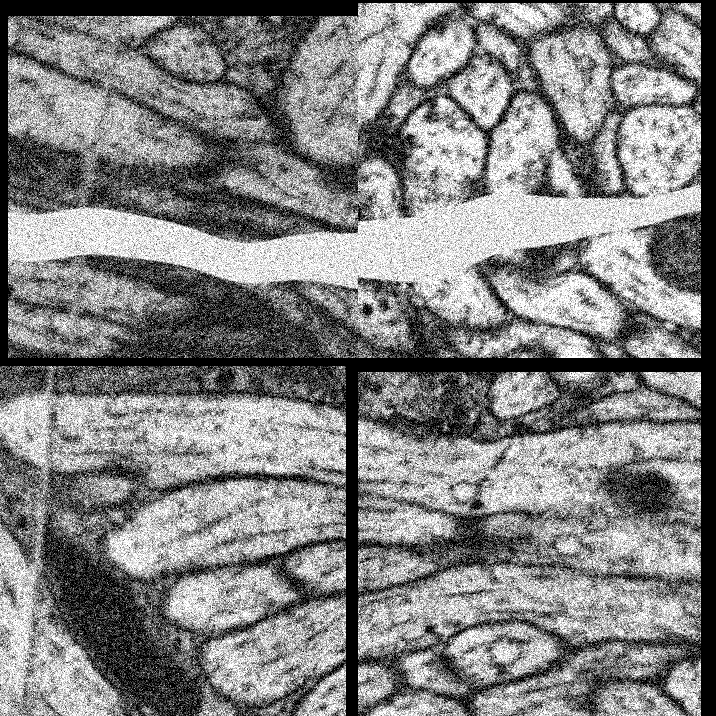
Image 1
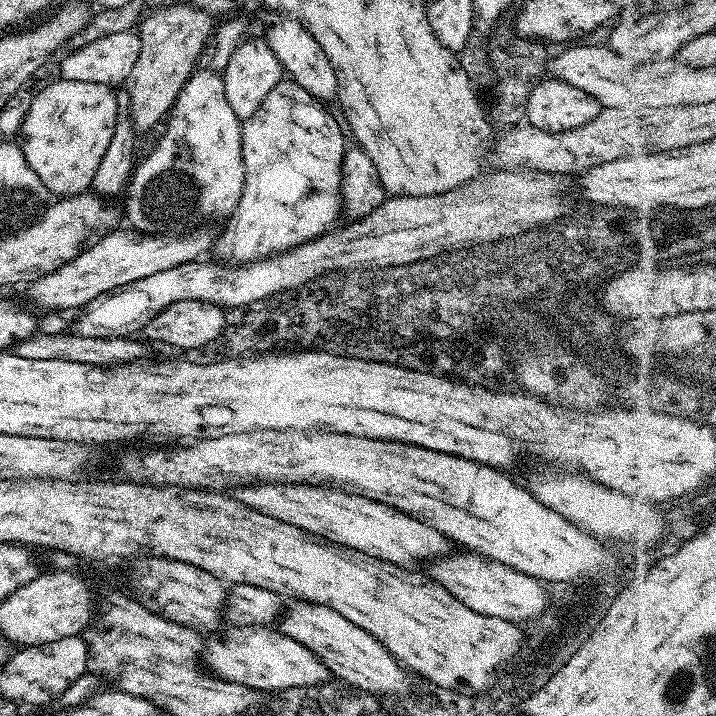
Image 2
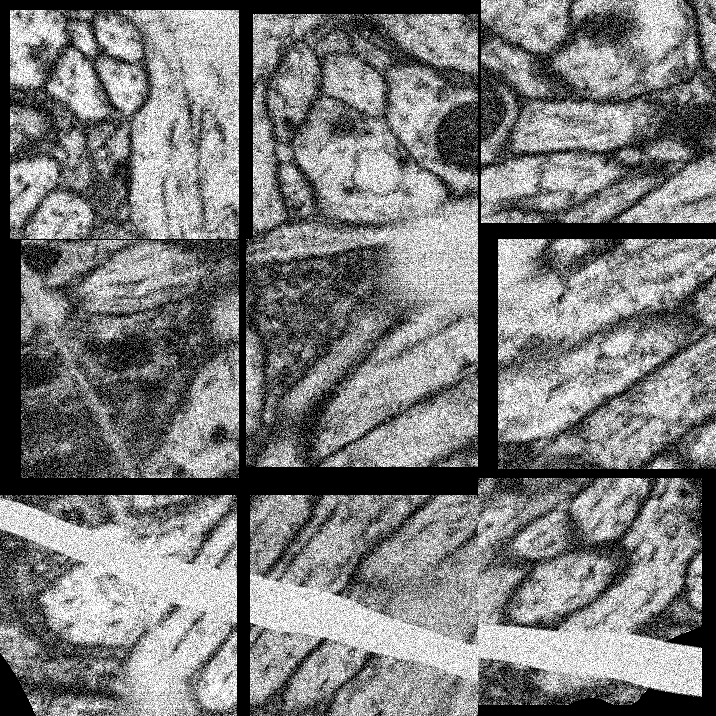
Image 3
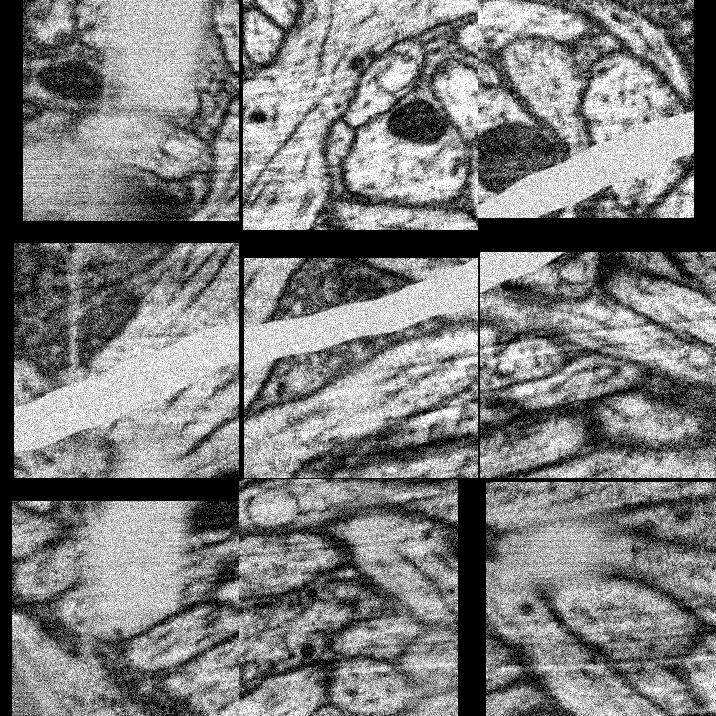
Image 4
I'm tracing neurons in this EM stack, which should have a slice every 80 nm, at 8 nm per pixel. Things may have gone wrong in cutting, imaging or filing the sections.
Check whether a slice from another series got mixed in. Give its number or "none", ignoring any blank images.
none

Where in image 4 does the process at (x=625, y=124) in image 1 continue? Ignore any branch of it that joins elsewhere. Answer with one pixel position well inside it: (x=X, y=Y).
(x=637, y=119)

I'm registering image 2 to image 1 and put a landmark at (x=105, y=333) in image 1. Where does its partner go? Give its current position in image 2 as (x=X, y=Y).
(x=618, y=339)

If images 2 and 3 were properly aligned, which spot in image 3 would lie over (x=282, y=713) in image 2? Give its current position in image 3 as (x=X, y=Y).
(x=595, y=626)

